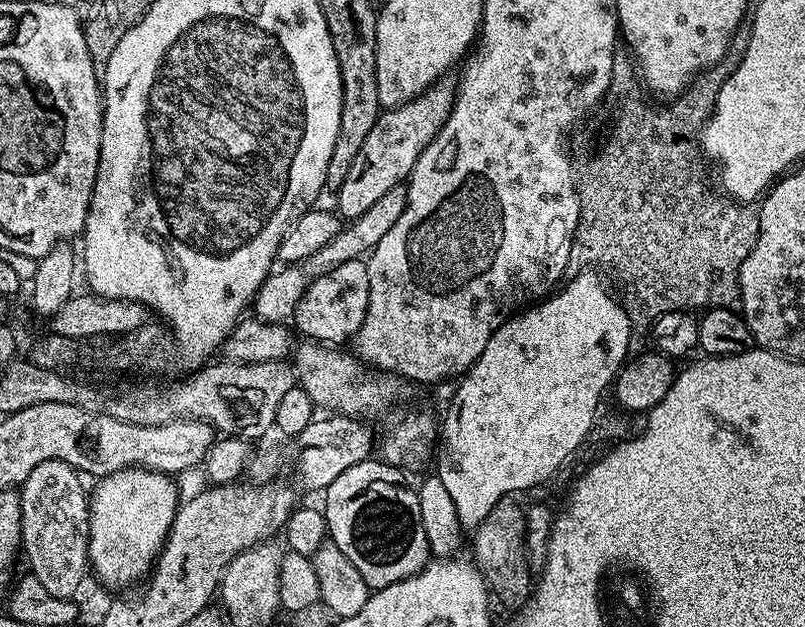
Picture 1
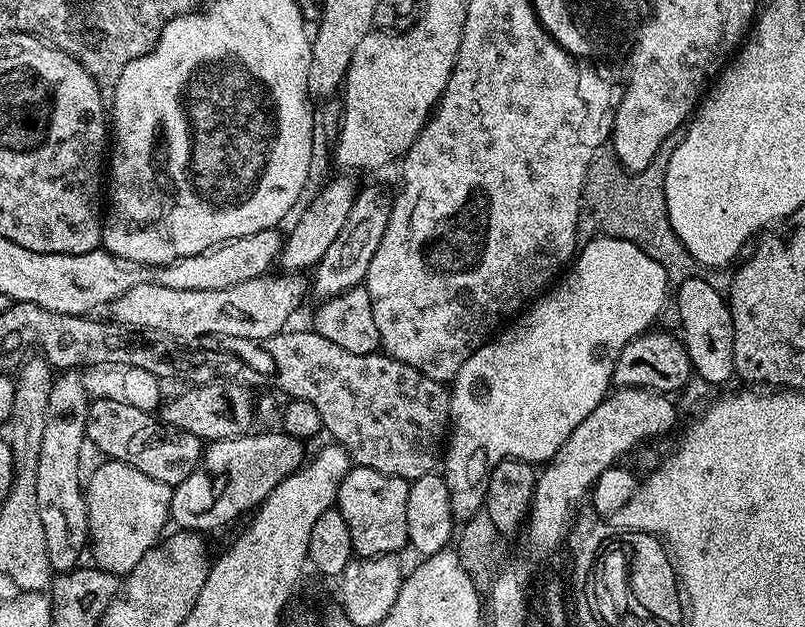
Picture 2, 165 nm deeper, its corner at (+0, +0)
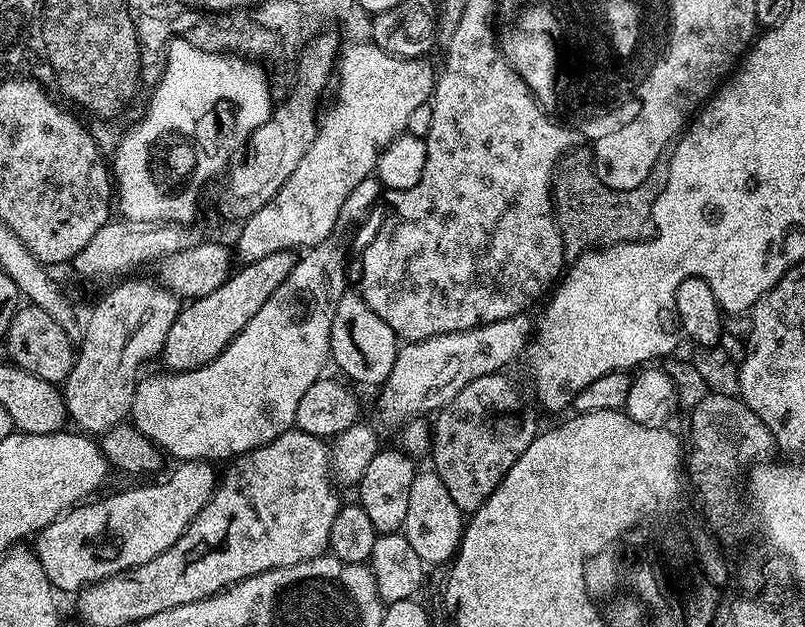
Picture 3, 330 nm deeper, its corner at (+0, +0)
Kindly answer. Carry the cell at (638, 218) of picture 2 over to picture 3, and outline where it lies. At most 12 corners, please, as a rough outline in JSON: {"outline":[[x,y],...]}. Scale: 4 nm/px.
{"outline":[[573,150],[552,181],[564,255],[654,232],[657,166],[614,190]]}

